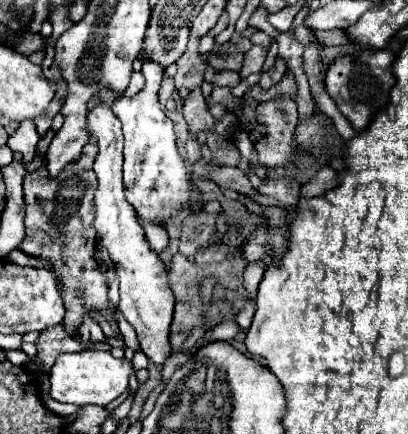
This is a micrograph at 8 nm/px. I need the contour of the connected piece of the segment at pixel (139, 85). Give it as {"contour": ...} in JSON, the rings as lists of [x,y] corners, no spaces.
{"contour":[[[134,72],[130,84],[128,84],[126,92],[124,92],[124,96],[134,96],[134,94],[138,94],[142,88],[144,88],[144,76],[142,76],[142,72]]]}

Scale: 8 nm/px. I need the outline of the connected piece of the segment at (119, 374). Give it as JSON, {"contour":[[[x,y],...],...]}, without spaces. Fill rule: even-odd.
{"contour":[[[82,350],[76,354],[60,354],[50,370],[50,398],[62,404],[96,404],[106,406],[128,392],[128,376],[132,364],[122,358],[114,358],[104,350]]]}

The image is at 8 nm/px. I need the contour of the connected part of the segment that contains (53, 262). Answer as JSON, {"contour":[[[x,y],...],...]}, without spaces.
{"contour":[[[90,142],[82,150],[80,160],[68,164],[56,178],[48,176],[48,168],[44,162],[38,170],[28,172],[22,182],[26,198],[26,216],[24,216],[26,236],[20,242],[18,250],[24,252],[26,256],[50,262],[52,272],[56,274],[58,280],[60,296],[64,300],[66,316],[62,320],[62,326],[68,334],[78,332],[84,314],[90,314],[92,318],[96,318],[96,314],[102,314],[110,322],[110,318],[114,318],[118,310],[108,300],[108,282],[94,258],[96,252],[94,192],[98,188],[98,180],[92,170],[92,164],[96,156],[98,156],[98,146]]]}

